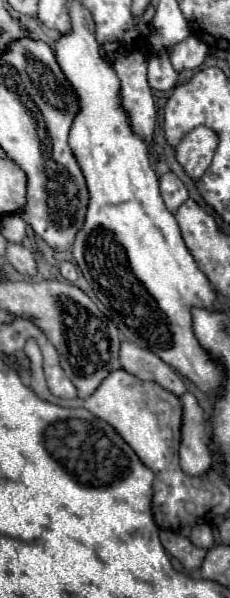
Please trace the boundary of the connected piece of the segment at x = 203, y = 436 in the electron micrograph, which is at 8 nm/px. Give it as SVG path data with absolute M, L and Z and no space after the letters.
M193 393L181 397L183 403L183 429L181 429L181 469L187 475L201 475L213 465L209 449L209 425L201 405Z

